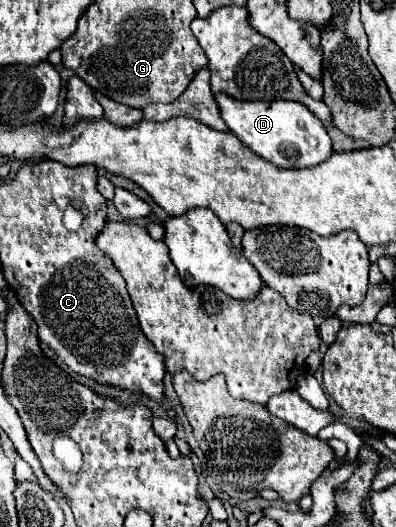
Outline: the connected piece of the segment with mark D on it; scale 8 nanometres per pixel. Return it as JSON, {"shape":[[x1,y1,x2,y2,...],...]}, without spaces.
{"shape":[[223,93,215,95,221,117,227,123,227,127,245,143,251,151,255,151,265,161,283,167,283,169,303,169,303,167,315,167,329,159,333,153,331,137,327,135,325,125,321,119,305,105,297,101,237,101]]}

